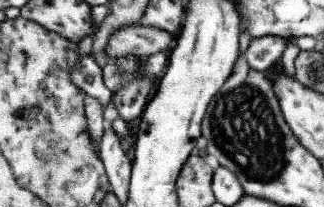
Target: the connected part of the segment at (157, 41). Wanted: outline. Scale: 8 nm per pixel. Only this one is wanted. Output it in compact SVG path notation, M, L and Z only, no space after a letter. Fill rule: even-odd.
M143 24L119 28L109 36L105 46L106 59L112 61L127 55L149 56L169 51L175 35L167 30Z

